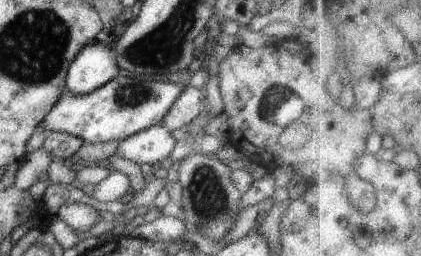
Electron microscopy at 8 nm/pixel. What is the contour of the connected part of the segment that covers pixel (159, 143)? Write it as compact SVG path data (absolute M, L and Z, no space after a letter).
M155 124L120 141L116 154L140 166L144 163L153 165L170 156L175 143L172 133L164 125Z

